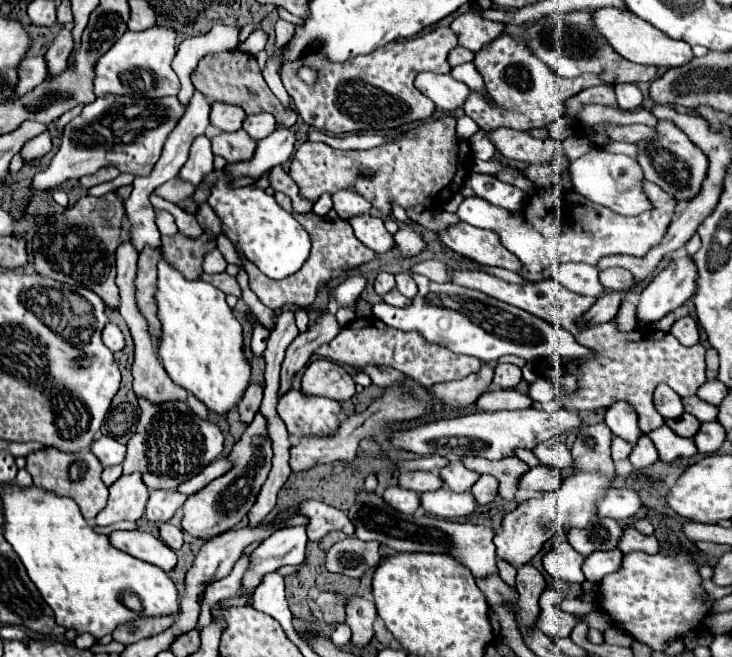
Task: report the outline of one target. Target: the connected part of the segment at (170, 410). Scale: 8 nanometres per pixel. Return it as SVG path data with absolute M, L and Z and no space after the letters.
M138 397L138 403L142 413L138 429L128 441L126 459L122 463L124 475L140 471L148 489L176 489L180 483L204 471L220 455L224 437L218 425L198 417L186 401L156 405L144 397Z

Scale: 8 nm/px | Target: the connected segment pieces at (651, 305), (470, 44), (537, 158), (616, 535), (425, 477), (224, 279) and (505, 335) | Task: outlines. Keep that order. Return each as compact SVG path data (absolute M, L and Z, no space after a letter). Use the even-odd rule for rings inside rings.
M690 255L676 257L666 269L662 269L652 283L642 291L638 305L638 319L654 323L666 313L680 307L696 291L698 269Z
M466 11L464 15L460 15L460 19L452 21L452 29L460 33L462 47L470 49L472 53L478 53L504 31L504 23L484 19L476 11Z
M496 129L492 141L504 157L529 164L552 161L558 149L558 143L552 139L536 139L530 133L514 129Z
M594 517L584 529L568 531L568 543L584 557L590 555L592 551L616 549L620 537L622 527L614 519L600 519L600 517Z
M408 471L400 475L400 487L412 489L416 493L424 491L434 491L442 487L442 479L434 471Z
M202 273L200 279L212 283L214 287L218 287L225 295L234 295L237 298L241 298L242 293L238 281L234 277L230 277L228 273L220 273L220 275L206 275L206 273Z
M412 273L412 279L416 281L416 285L420 285L420 289L410 307L398 309L386 303L374 303L372 315L388 327L402 331L420 331L430 343L440 343L450 351L472 355L486 363L496 361L502 355L516 355L526 361L552 355L574 359L588 355L588 349L580 347L568 331L552 327L552 323L544 323L542 319L536 319L534 315L528 315L518 307L484 295L482 291L460 287L454 283L440 285L418 273Z

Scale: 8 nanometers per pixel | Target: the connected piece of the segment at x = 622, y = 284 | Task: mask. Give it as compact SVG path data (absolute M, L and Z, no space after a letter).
M604 269L600 271L600 283L608 291L628 291L634 285L634 277L630 271L624 269Z

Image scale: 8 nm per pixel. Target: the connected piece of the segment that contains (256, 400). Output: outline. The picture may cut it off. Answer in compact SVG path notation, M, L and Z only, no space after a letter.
M250 385L244 393L244 399L238 403L236 411L240 413L240 421L242 423L252 423L254 415L258 413L258 407L260 407L260 401L262 401L262 387L260 385Z

